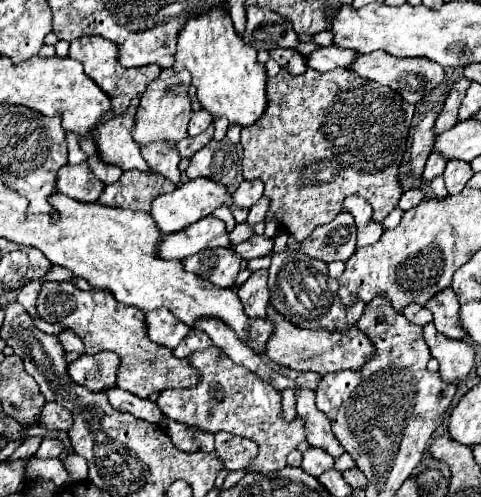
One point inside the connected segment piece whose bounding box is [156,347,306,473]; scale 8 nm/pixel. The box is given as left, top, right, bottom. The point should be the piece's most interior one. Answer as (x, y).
(230, 398)

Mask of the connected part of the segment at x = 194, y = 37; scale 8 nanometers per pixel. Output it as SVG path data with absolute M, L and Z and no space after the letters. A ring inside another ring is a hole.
M216 9L184 25L184 31L180 31L178 37L176 63L172 69L174 73L184 69L190 71L196 97L202 109L206 109L214 119L226 117L232 125L250 127L266 113L266 67L256 59L256 49L240 41L240 35L224 9Z

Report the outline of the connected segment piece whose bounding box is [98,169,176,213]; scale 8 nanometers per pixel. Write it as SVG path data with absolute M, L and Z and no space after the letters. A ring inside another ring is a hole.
M134 169L134 171L124 171L116 183L106 185L98 203L150 213L152 197L170 193L172 189L176 189L176 185L172 185L160 173L152 169L150 171Z

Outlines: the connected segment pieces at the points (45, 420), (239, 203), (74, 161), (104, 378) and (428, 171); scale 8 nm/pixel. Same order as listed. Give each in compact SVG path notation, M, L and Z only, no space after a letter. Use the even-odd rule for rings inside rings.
M46 403L40 415L40 425L46 429L70 429L74 425L74 415L58 403Z
M244 181L244 183L240 183L240 187L236 191L230 193L230 199L236 207L250 209L262 197L262 191L264 191L262 181Z
M66 133L66 143L68 143L68 163L70 165L80 165L86 161L84 151L80 149L76 137L72 137L72 133Z
M108 351L96 355L80 355L74 363L68 363L68 375L74 383L84 385L90 391L104 391L116 385L118 357Z
M432 153L432 157L428 157L428 161L426 161L426 169L424 169L424 173L422 173L422 181L430 183L434 177L442 175L442 173L444 173L444 165L446 165L446 161L444 161L442 157L436 157L436 155Z

